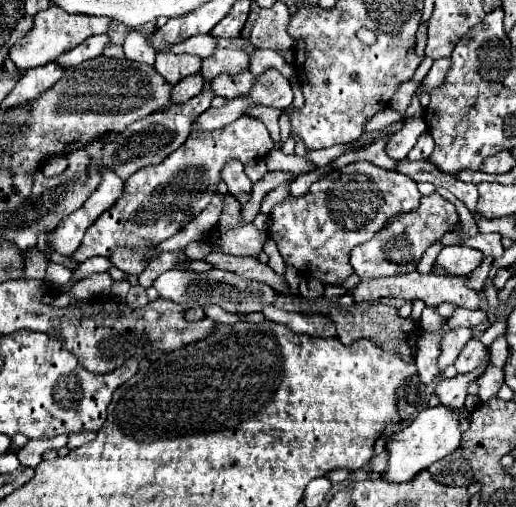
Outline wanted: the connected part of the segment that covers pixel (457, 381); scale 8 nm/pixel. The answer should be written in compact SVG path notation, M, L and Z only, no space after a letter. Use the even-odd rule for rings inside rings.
M489 361L481 363L481 365L479 365L475 371L471 371L471 373L455 375L455 377L451 377L451 379L443 379L441 383L437 383L435 393L439 395L441 403L447 405L447 407L453 407L453 409L461 409L463 403L465 403L465 399L467 399L467 387L469 387L469 383L477 381L477 379L485 373L487 367L489 367Z

